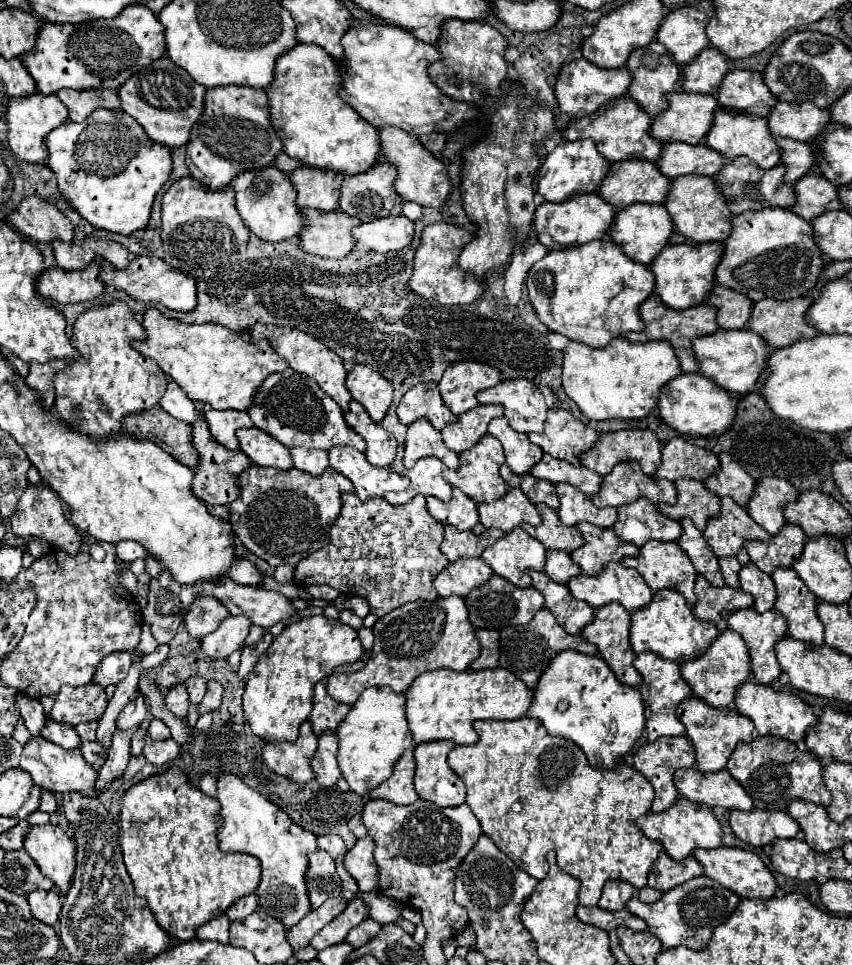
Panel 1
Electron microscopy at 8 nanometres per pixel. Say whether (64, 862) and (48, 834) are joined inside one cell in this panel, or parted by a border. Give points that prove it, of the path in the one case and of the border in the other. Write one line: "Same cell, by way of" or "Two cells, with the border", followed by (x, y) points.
Same cell, by way of (51, 851)

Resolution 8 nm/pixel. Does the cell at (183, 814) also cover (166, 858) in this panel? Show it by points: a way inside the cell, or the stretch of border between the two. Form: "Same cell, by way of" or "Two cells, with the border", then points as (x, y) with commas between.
Same cell, by way of (167, 831), (164, 839), (164, 852)

